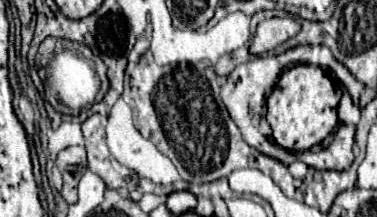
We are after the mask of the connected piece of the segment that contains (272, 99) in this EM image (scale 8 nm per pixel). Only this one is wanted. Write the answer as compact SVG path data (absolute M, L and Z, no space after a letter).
M294 65L286 69L274 91L266 99L266 119L272 127L272 137L276 143L288 151L308 151L314 145L322 143L338 125L336 107L340 93L328 75L316 65Z

